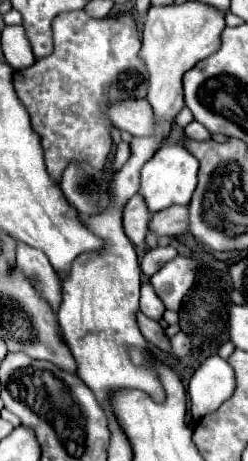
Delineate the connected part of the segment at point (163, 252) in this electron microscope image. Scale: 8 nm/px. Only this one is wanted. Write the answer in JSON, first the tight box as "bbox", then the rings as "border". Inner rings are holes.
{"bbox":[141,247,177,277],"border":[[[155,247],[155,249],[149,249],[143,259],[141,259],[141,271],[143,275],[151,277],[155,275],[167,261],[175,259],[177,257],[177,249],[175,247]]]}

